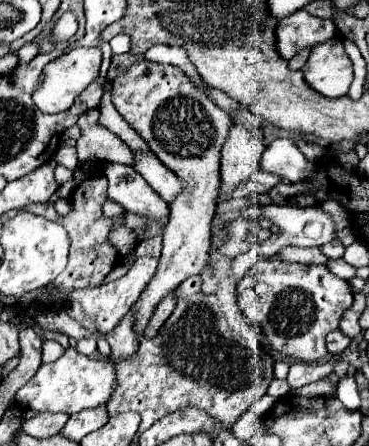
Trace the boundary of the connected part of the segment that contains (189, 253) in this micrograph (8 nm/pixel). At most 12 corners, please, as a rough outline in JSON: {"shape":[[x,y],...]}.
{"shape":[[133,63],[113,105],[181,181],[137,341],[211,247],[231,117],[177,67]]}

